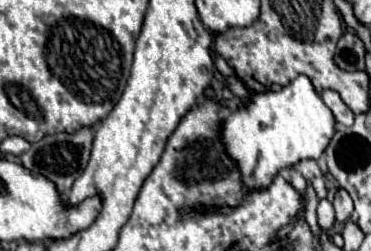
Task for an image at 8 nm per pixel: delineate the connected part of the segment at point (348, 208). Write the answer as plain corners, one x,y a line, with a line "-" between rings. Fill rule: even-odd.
341,187
337,189
333,207
335,207
335,213
337,213
337,221
347,221
349,219
351,211
353,211
353,201
351,201
351,197
345,189
341,189

